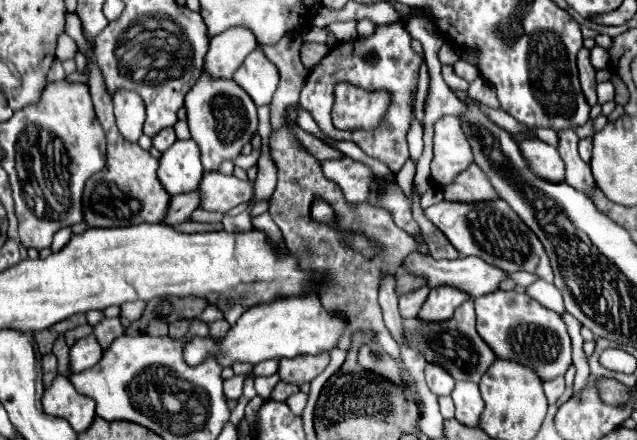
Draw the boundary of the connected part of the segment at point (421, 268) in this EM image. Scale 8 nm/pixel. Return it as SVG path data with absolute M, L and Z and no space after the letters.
M412 253L412 255L408 255L408 257L404 259L404 265L406 265L412 273L426 277L428 287L438 287L440 283L450 283L452 287L460 287L462 291L468 291L472 297L488 295L488 293L496 291L504 279L508 279L508 273L506 273L506 271L488 265L486 261L482 261L482 259L478 259L478 257L458 257L458 259L454 259L454 261L446 261L446 259L444 259L444 261L436 261L436 259L432 259L430 255Z

